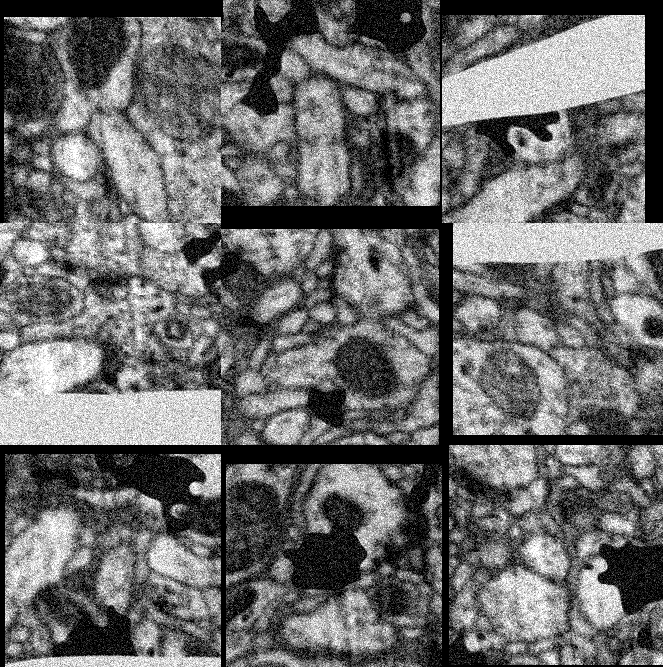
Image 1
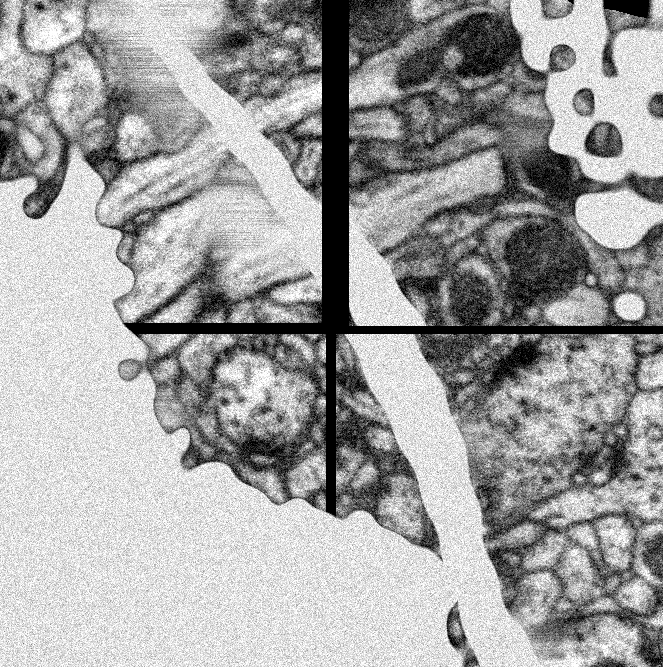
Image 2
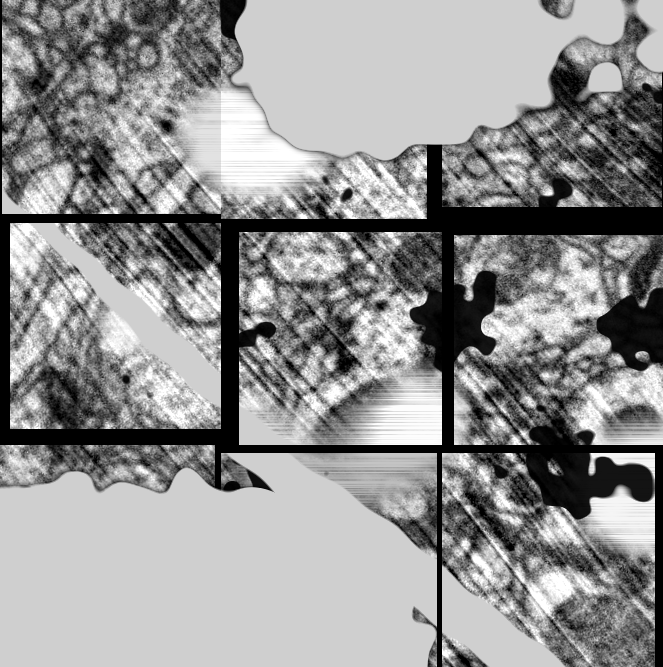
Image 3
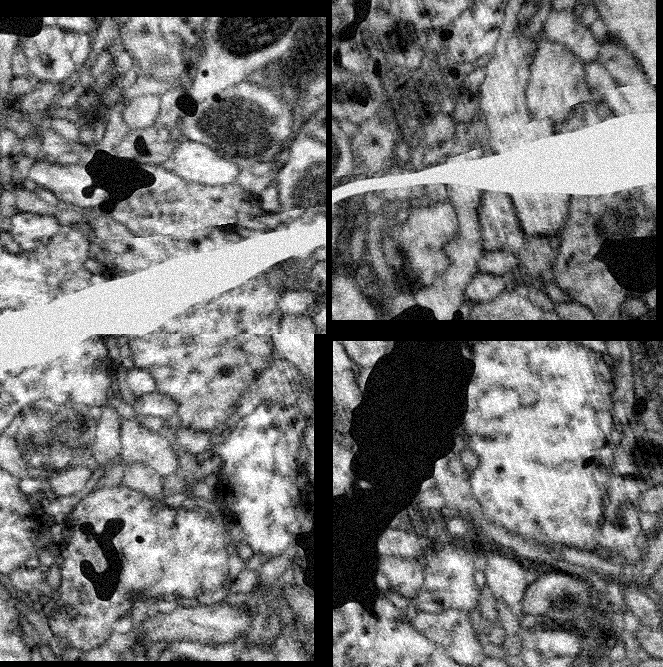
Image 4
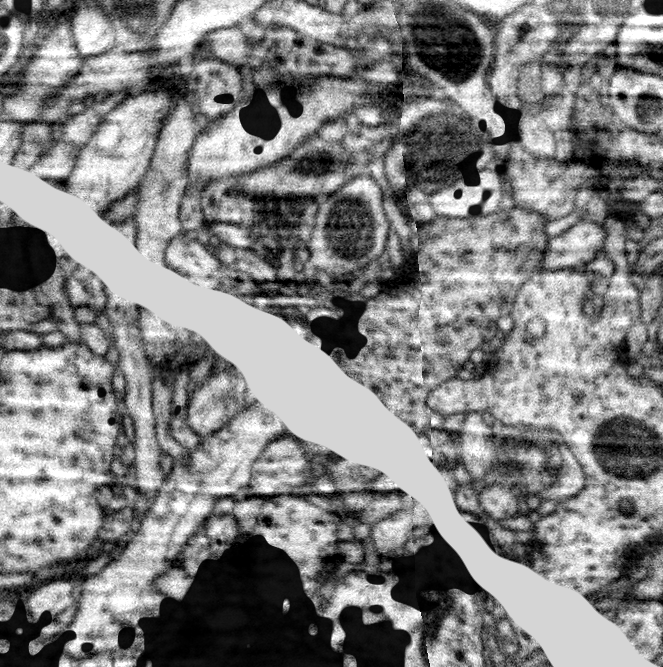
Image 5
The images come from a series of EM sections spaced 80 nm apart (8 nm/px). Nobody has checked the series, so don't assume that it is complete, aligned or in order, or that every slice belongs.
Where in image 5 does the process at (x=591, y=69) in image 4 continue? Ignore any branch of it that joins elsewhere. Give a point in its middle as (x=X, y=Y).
(x=58, y=164)

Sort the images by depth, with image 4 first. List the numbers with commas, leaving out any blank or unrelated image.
4, 5, 2, 1, 3

